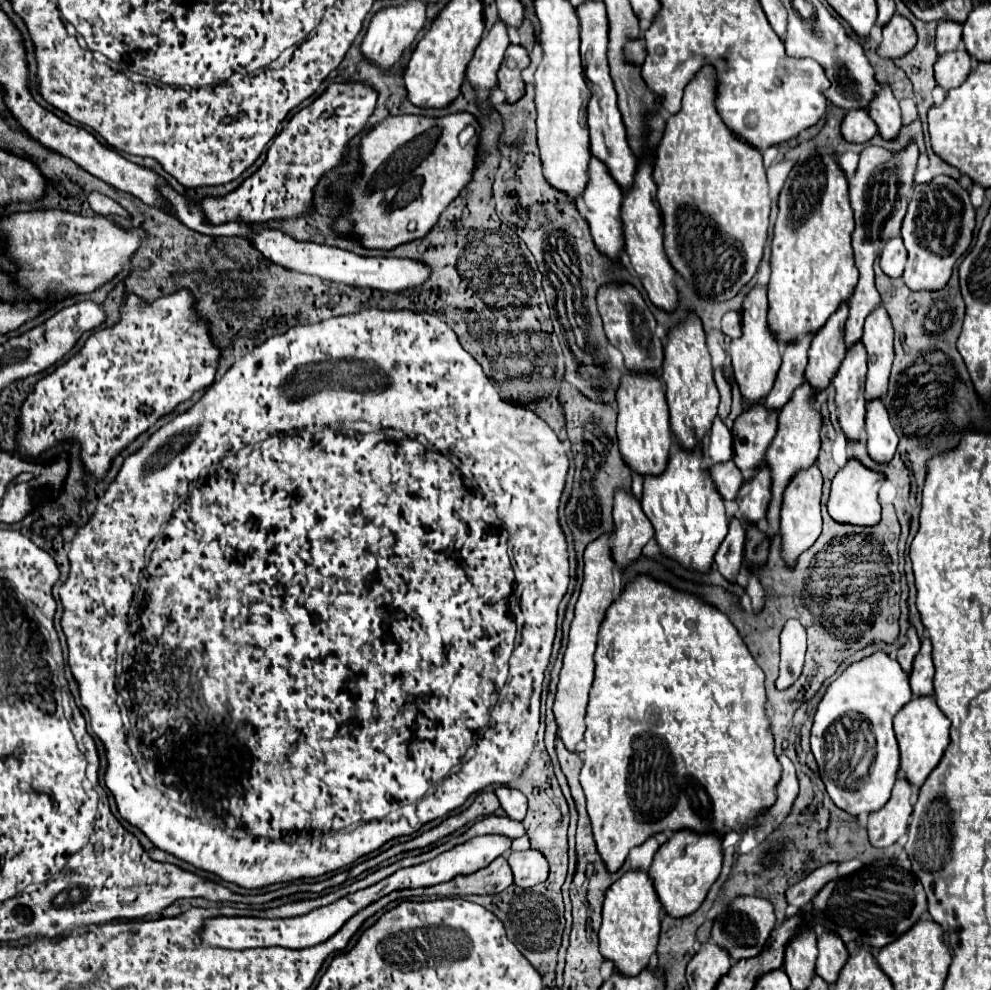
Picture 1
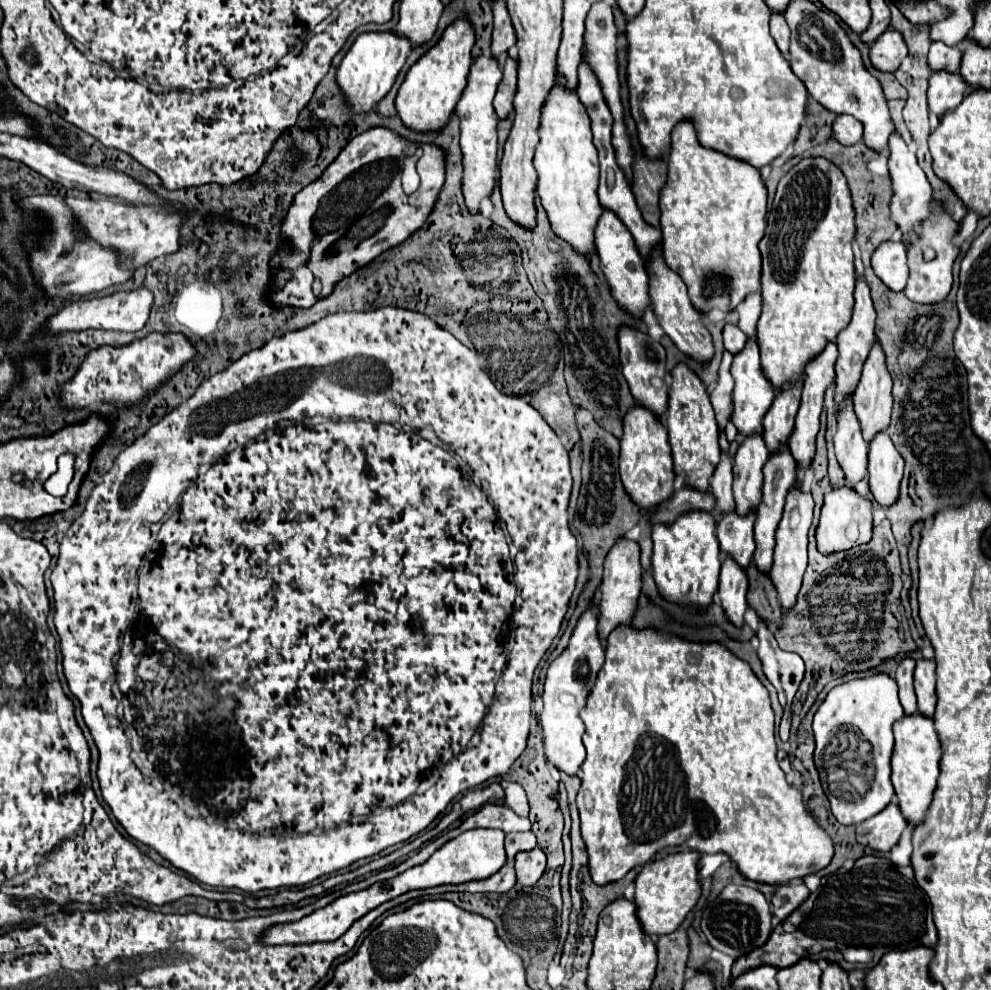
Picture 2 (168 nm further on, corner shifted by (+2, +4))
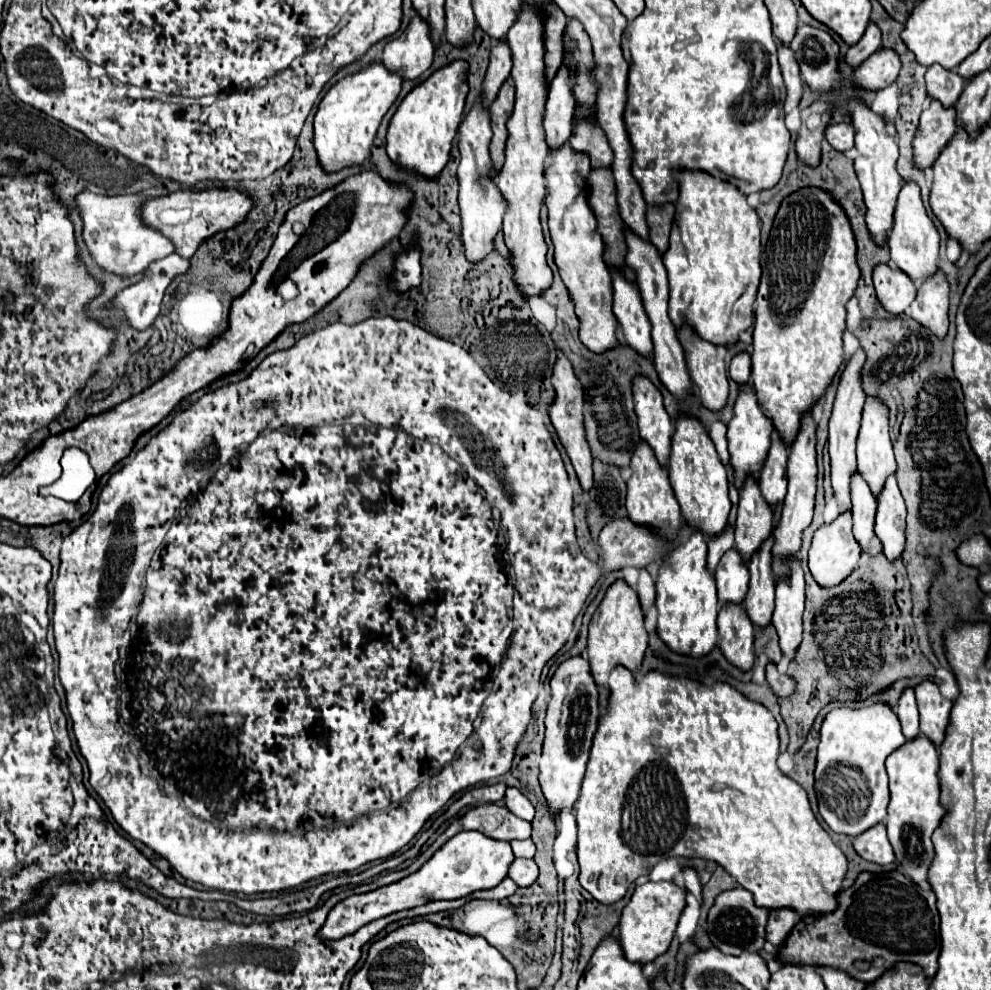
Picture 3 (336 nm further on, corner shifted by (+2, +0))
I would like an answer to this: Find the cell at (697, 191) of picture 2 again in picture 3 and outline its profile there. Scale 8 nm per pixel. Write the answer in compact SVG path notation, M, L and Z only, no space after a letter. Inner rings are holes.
M675 170L673 174L679 184L679 198L675 202L669 248L663 254L671 290L669 316L675 326L681 326L683 314L687 324L691 324L703 340L711 340L713 344L733 344L739 340L739 334L751 326L753 302L761 280L761 220L755 208L747 204L747 196L729 180L715 178L703 170Z

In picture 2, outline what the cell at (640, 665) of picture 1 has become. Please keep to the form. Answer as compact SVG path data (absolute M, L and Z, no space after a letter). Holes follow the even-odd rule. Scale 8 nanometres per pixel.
M619 626L607 638L605 664L597 676L597 682L587 698L587 704L581 712L585 722L583 744L587 748L587 758L581 766L579 780L581 790L577 794L577 808L581 818L581 836L589 854L589 874L595 884L605 886L621 880L631 868L645 866L655 860L655 854L669 846L685 846L695 852L727 854L739 868L739 872L753 882L767 884L787 884L795 878L805 878L807 874L819 872L827 868L833 860L835 848L831 836L813 820L811 812L803 804L803 796L797 788L787 784L783 770L777 762L777 744L775 744L775 722L773 710L769 702L767 688L759 682L759 678L751 672L749 664L735 658L721 644L695 644L685 642L669 634L661 634L657 630L633 630L629 626Z

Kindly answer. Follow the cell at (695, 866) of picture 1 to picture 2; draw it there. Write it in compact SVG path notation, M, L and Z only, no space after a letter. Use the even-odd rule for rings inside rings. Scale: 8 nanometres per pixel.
M679 852L669 854L667 858L657 858L651 864L643 866L635 880L635 906L637 918L649 936L671 934L685 920L691 908L697 904L701 894L701 884L697 880L699 854L697 852Z

